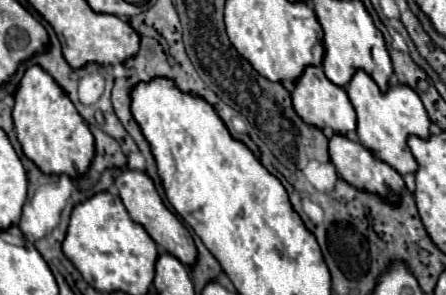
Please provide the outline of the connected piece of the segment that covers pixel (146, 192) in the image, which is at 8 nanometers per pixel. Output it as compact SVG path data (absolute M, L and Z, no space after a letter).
M125 169L125 171L121 171L117 175L115 187L117 187L117 193L119 193L123 205L127 207L131 219L135 223L139 223L151 235L151 239L159 247L165 249L165 253L177 257L183 265L193 265L197 261L197 247L195 247L195 243L191 239L191 233L181 225L181 221L175 217L175 213L171 213L165 207L163 199L159 197L159 193L157 193L157 189L155 189L155 185L153 185L153 181L149 179L147 173Z

